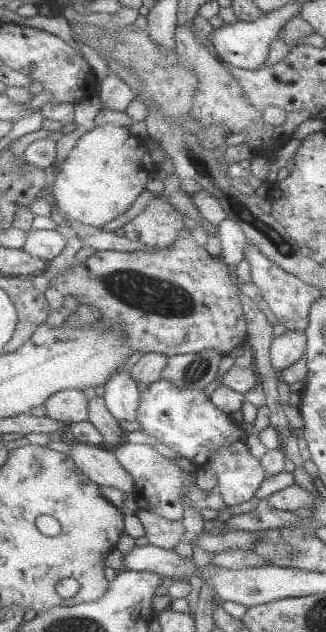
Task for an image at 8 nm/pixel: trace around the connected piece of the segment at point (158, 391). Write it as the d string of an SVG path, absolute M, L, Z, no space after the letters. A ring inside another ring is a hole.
M161 379L142 391L137 420L143 424L144 433L181 453L183 458L203 465L205 471L213 471L220 479L220 492L227 508L253 501L267 479L267 469L261 459L253 457L241 423L233 422L229 412L221 410L204 390L181 390L171 380Z

